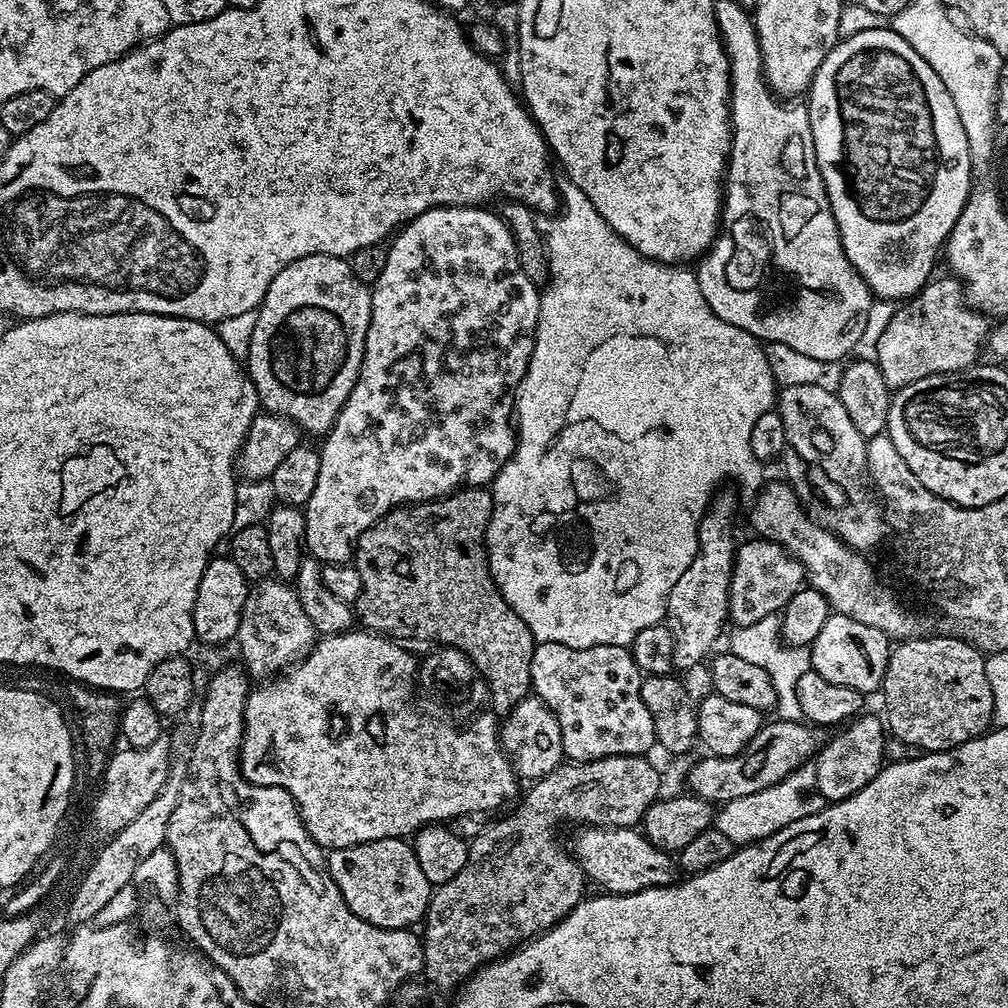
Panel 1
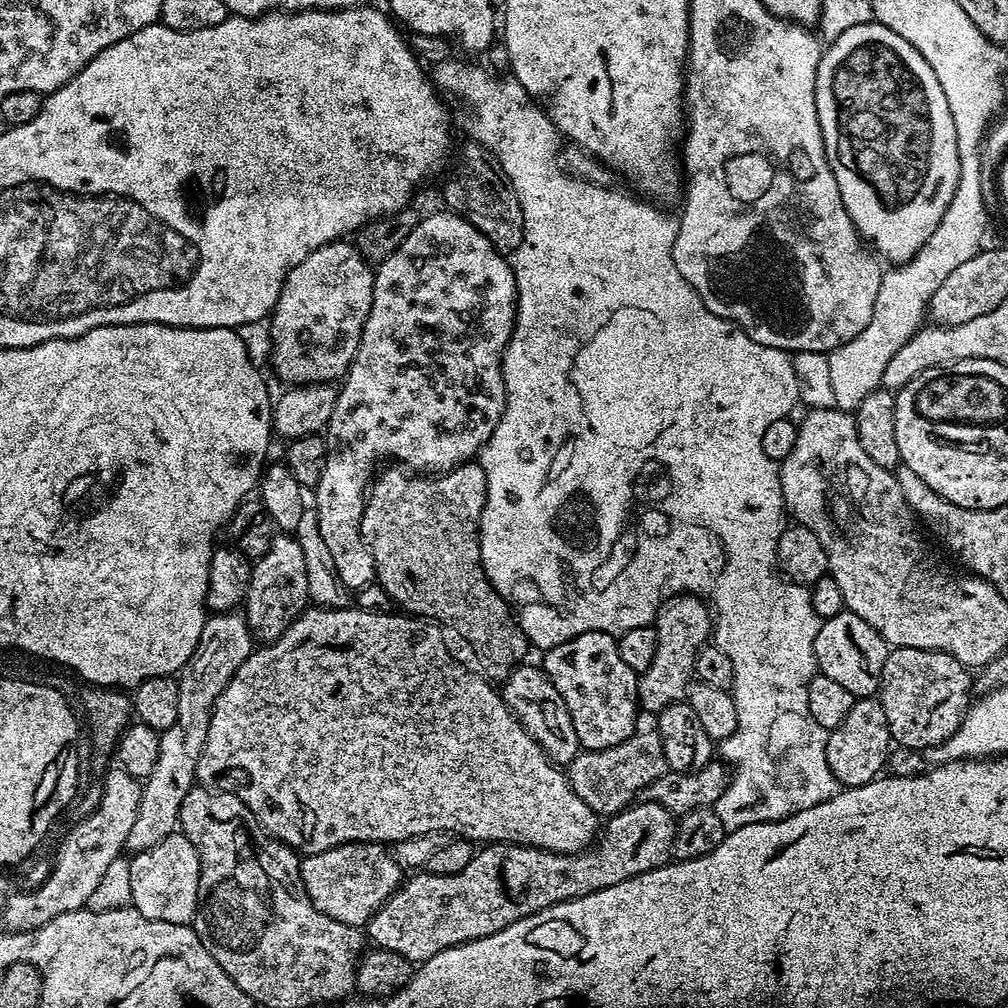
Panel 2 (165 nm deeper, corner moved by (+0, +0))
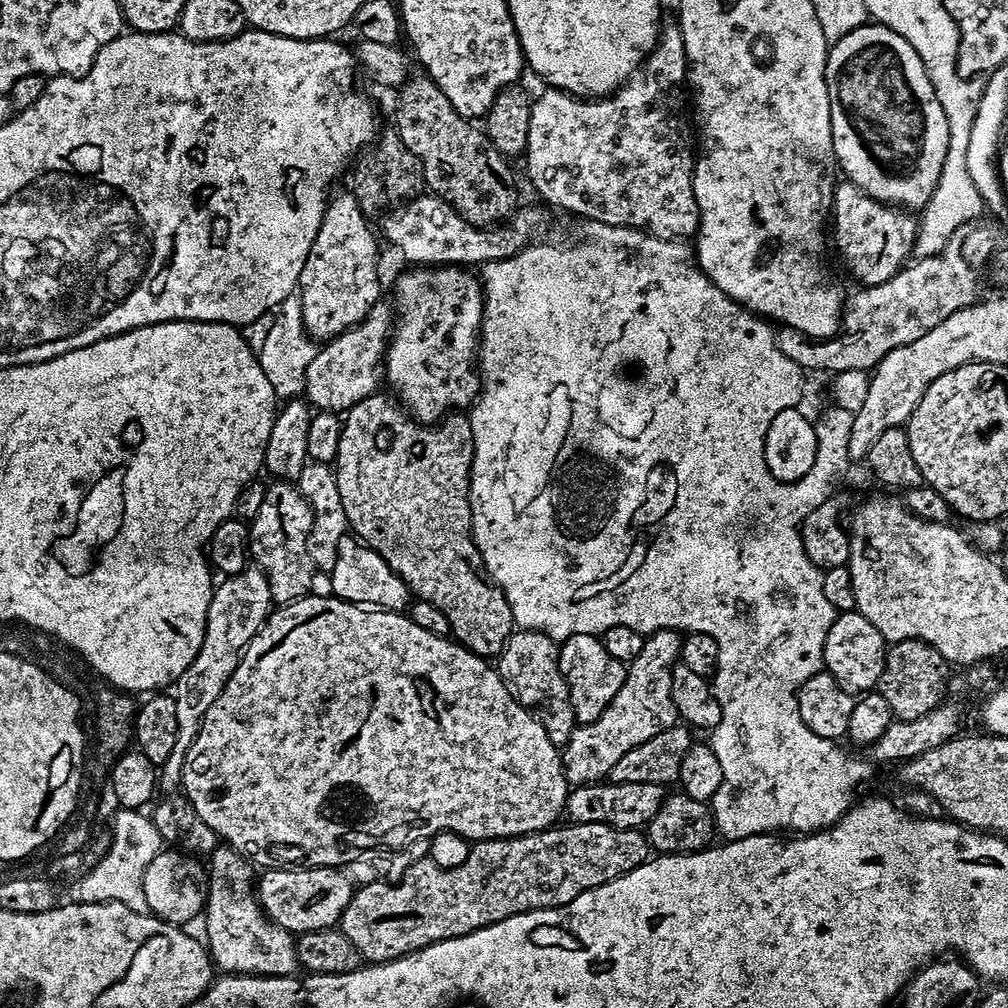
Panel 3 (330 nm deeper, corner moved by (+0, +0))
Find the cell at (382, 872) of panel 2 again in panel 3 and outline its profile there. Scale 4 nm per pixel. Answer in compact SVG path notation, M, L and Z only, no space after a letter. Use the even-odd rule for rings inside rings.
M336 866L269 868L263 875L258 880L261 909L275 924L293 934L339 925L340 915L346 910L354 891L347 871L340 869L339 872Z

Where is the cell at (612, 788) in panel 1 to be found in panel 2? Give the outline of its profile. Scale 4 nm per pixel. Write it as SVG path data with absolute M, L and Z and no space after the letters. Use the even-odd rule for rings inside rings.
M637 730L626 742L618 742L618 746L610 746L601 752L582 750L566 765L568 785L600 818L615 816L629 807L650 782L662 778L666 771L669 766L666 754L662 754L662 738L654 730Z

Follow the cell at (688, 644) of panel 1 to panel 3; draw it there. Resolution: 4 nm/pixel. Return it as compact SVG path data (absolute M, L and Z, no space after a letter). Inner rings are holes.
M662 628L651 633L645 639L638 658L634 658L632 663L627 665L622 690L614 694L610 706L606 706L606 710L602 710L602 714L594 718L594 722L581 724L572 731L570 738L562 746L564 777L569 785L595 784L603 781L608 772L614 770L614 765L620 761L622 754L634 750L634 746L642 746L642 742L650 742L650 738L654 738L654 734L662 734L662 730L677 727L678 717L672 697L672 667L680 659L681 639L681 633L675 628Z

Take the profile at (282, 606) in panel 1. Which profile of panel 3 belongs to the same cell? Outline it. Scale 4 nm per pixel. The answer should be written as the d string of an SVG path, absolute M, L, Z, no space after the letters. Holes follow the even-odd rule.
M272 482L265 487L262 506L258 506L258 514L250 521L246 543L251 563L260 568L262 574L266 576L270 594L277 605L288 604L292 600L301 600L313 591L314 569L310 554L306 554L306 538L313 526L312 507L308 504L307 495L295 483Z

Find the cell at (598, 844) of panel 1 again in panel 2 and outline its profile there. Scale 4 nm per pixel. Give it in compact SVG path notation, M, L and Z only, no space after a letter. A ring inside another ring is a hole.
M312 606L305 610L303 614L290 625L286 630L286 634L280 636L279 643L281 645L292 644L285 652L280 652L276 656L277 645L272 642L265 643L263 646L253 650L246 658L246 662L242 662L242 666L238 666L234 678L230 678L226 690L220 695L218 702L214 706L212 717L210 718L210 730L206 734L206 746L202 746L202 754L198 758L196 784L202 788L212 788L216 792L234 794L248 809L255 812L261 821L271 818L273 804L273 806L280 811L281 822L284 823L290 831L296 832L297 838L300 839L301 849L299 848L299 851L303 853L304 856L313 856L316 852L325 852L331 848L337 848L339 844L383 844L385 846L392 846L395 845L398 840L414 838L418 834L426 834L427 832L446 832L473 842L484 840L480 842L523 844L530 848L541 848L547 852L554 853L561 852L562 854L570 854L571 852L587 852L598 836L598 824L596 828L598 817L596 811L586 802L582 802L582 798L578 798L574 794L574 790L568 785L567 775L548 759L548 755L538 746L538 742L534 742L534 738L530 738L530 734L516 721L516 717L512 715L512 711L506 706L503 695L501 695L497 689L495 692L495 690L492 689L495 687L493 687L479 671L473 670L473 672L471 672L470 669L463 668L458 661L448 660L448 652L444 649L444 640L440 637L441 629L439 627L429 626L420 618L409 618L404 614L396 614L400 616L387 616L388 614L389 613L384 610L363 612L363 610L355 606L349 606L347 608L317 608Z

